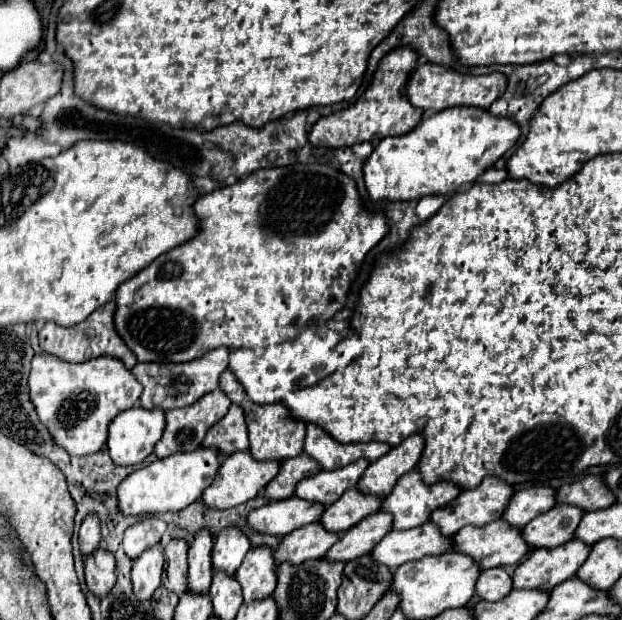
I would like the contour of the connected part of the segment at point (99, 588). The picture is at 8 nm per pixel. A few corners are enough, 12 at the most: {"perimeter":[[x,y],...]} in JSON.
{"perimeter":[[115,557],[85,559],[85,583],[103,599],[115,583]]}

